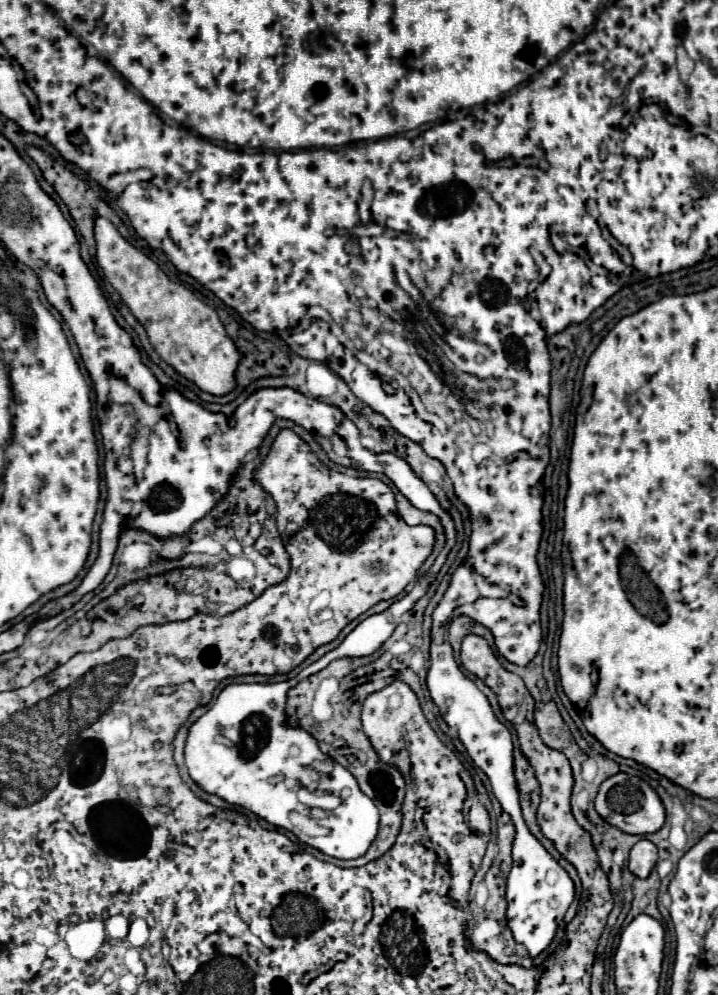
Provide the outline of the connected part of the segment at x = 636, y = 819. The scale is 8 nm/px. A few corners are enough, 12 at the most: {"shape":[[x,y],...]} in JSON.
{"shape":[[644,780],[600,784],[596,812],[626,834],[652,834],[664,806]]}

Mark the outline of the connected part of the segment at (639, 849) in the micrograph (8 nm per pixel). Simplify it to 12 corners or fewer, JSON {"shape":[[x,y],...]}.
{"shape":[[640,840],[630,850],[628,868],[646,878],[658,860],[650,840]]}

